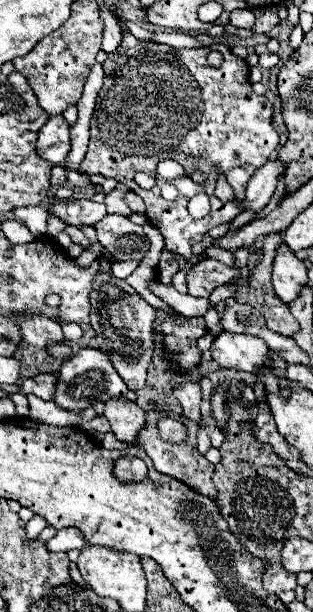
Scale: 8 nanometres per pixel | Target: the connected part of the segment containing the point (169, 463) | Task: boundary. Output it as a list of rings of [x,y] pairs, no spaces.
[[[156,409],[148,411],[148,414],[146,414],[146,428],[140,432],[140,442],[138,442],[138,446],[146,450],[146,454],[150,456],[150,460],[154,462],[154,468],[156,468],[158,472],[168,474],[168,476],[172,476],[172,478],[184,482],[186,486],[190,486],[190,488],[196,490],[198,494],[204,494],[204,496],[216,500],[216,486],[214,486],[214,482],[212,482],[214,466],[196,450],[199,425],[182,415],[179,417],[179,415],[175,413],[167,413],[169,417],[178,421],[180,419],[188,431],[186,442],[182,442],[182,444],[168,444],[168,442],[164,442],[164,440],[160,438],[160,432],[158,432],[158,420],[163,417],[162,413],[163,412]]]

